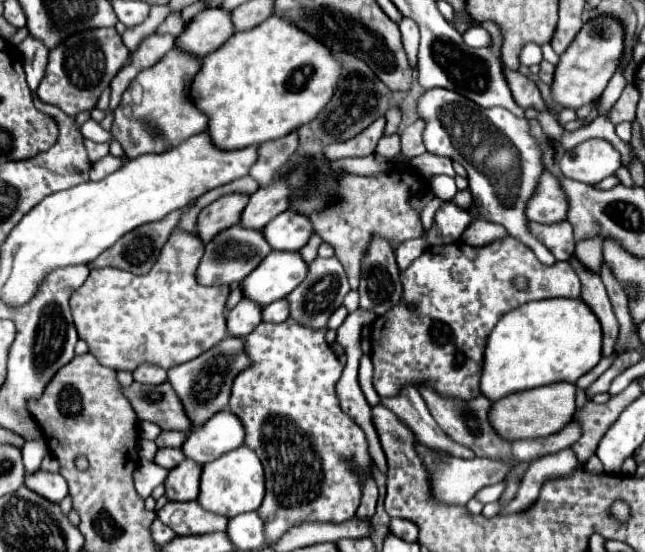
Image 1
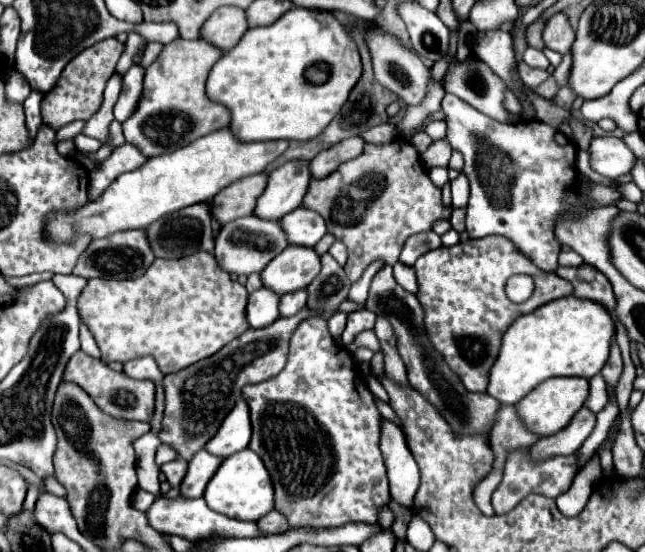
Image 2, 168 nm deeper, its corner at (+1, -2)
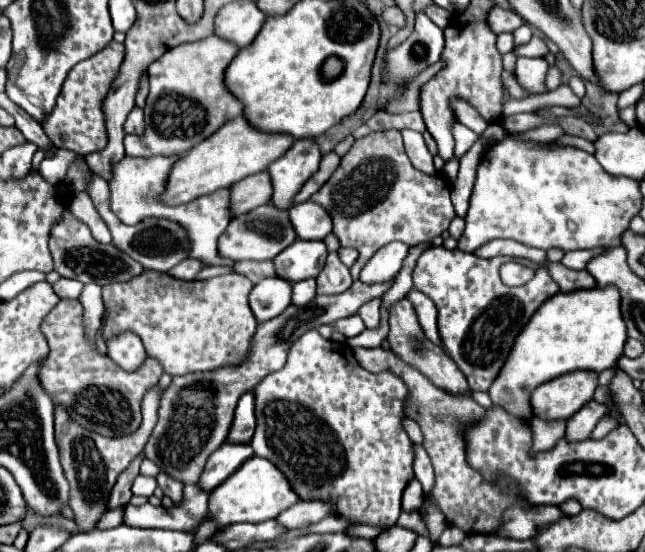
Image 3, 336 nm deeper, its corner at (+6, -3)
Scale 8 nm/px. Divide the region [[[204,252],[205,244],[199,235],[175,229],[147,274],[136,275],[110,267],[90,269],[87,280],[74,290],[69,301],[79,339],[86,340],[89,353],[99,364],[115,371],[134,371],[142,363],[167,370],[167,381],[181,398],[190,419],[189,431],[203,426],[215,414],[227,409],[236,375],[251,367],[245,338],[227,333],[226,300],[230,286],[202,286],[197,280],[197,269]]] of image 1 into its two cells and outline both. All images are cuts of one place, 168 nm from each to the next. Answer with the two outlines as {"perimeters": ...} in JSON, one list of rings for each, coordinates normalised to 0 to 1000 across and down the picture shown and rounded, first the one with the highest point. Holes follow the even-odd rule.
{"perimeters":[[[[271,415],[260,431],[257,442],[253,446],[239,482],[236,482],[228,496],[211,498],[203,496],[202,493],[194,493],[194,489],[171,484],[140,487],[136,504],[130,509],[130,514],[122,522],[118,522],[115,531],[110,533],[107,554],[110,558],[115,587],[118,589],[118,598],[122,605],[122,614],[133,616],[133,621],[138,627],[138,639],[146,643],[153,659],[178,672],[208,672],[211,665],[220,658],[228,658],[233,661],[242,661],[247,667],[254,667],[254,670],[260,672],[260,668],[274,665],[278,659],[285,659],[285,656],[301,652],[301,649],[305,649],[312,641],[316,641],[316,638],[326,634],[326,630],[330,630],[330,627],[340,623],[340,620],[353,607],[350,543],[353,533],[357,533],[357,518],[341,516],[324,520],[313,518],[313,514],[307,511],[305,487],[316,457],[318,442],[313,438],[309,426],[301,428],[299,424],[291,424],[291,420],[284,420],[284,417]]],[[[353,605],[340,623],[301,652],[260,668],[259,690],[264,692],[276,721],[281,721],[282,736],[295,759],[293,781],[315,772],[333,750],[352,741],[363,687],[383,665],[389,665],[389,652],[380,634],[380,612]]]]}

